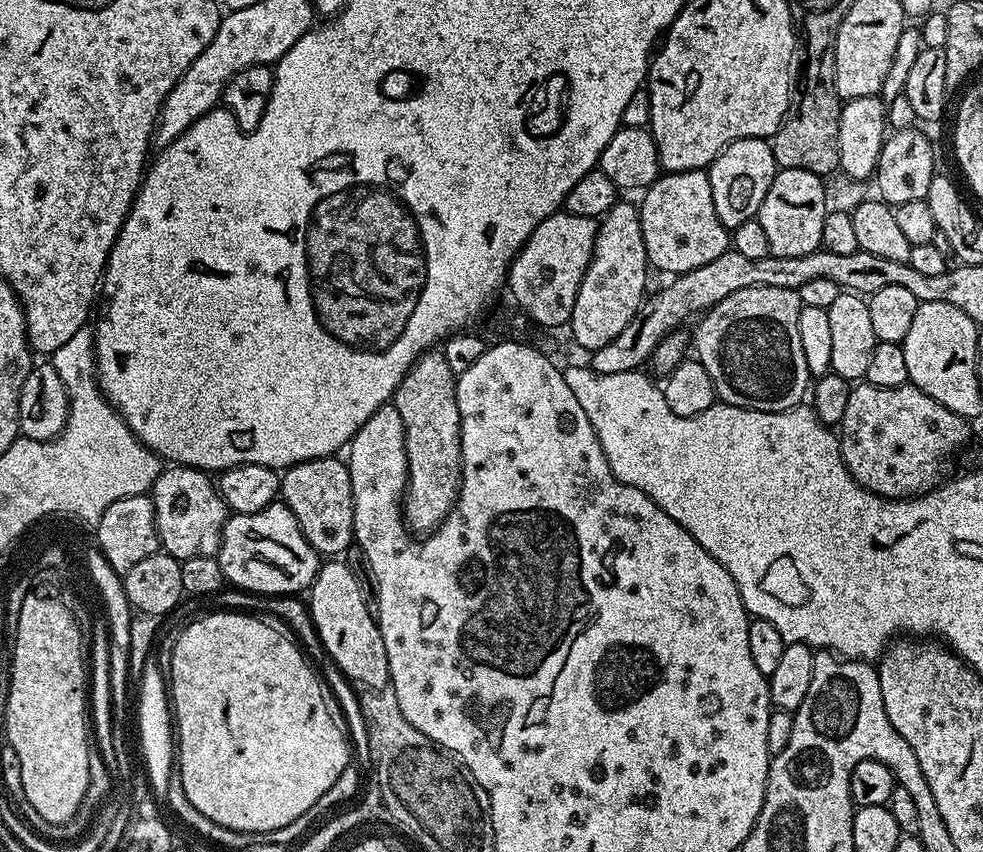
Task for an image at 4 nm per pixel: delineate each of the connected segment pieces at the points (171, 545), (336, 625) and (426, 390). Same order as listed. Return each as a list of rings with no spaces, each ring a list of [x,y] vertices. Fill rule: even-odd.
[[[165,467],[154,482],[150,495],[156,511],[156,529],[163,551],[178,561],[199,556],[216,556],[219,553],[230,509],[221,498],[219,487],[209,473],[201,472],[198,468]]]
[[[332,558],[321,563],[318,574],[312,582],[310,589],[310,611],[312,621],[316,627],[316,633],[320,635],[323,651],[332,655],[332,660],[352,680],[357,680],[364,688],[389,687],[388,659],[386,658],[386,646],[382,642],[382,634],[378,620],[371,617],[366,610],[366,602],[362,600],[358,578],[355,577],[348,562],[340,558]]]
[[[429,350],[417,356],[410,370],[398,386],[394,403],[398,414],[402,414],[402,426],[406,438],[406,458],[408,459],[408,486],[404,489],[404,523],[413,533],[431,534],[441,522],[453,515],[460,498],[460,411],[456,397],[456,378],[443,351]]]

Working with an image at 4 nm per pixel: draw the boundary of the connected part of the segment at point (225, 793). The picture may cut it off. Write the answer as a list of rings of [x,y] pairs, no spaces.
[[[216,610],[213,613],[213,616],[204,616],[201,620],[194,621],[185,632],[181,631],[173,650],[170,669],[172,675],[172,680],[170,676],[170,704],[174,709],[174,728],[178,733],[178,775],[182,782],[182,790],[186,798],[194,802],[195,808],[202,810],[206,818],[218,822],[218,826],[261,834],[277,832],[279,828],[285,828],[290,822],[306,815],[318,802],[318,798],[322,798],[322,794],[326,794],[326,790],[330,790],[330,786],[338,782],[342,770],[350,766],[348,760],[350,740],[348,736],[340,740],[336,729],[327,726],[326,714],[322,714],[322,705],[320,705],[320,689],[316,687],[312,675],[308,672],[309,661],[306,662],[300,657],[299,647],[292,648],[291,639],[284,640],[282,633],[273,632],[268,625],[271,623],[259,615],[231,610]]]

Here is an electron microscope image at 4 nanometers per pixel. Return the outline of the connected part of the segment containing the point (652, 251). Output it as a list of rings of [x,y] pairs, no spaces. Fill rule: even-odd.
[[[705,169],[664,172],[643,190],[640,197],[638,207],[642,222],[642,242],[646,246],[648,263],[655,271],[657,268],[660,272],[679,274],[698,270],[698,266],[706,266],[706,262],[714,262],[718,254],[729,251],[730,232],[718,218],[718,210],[714,210],[714,190],[710,190],[710,178]]]

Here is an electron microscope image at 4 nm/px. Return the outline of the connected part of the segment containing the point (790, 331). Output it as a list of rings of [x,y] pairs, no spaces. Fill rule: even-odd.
[[[750,286],[750,290],[737,290],[735,294],[730,294],[730,298],[722,298],[707,312],[699,317],[700,325],[696,328],[696,352],[695,359],[706,366],[706,371],[710,373],[710,382],[714,382],[714,390],[717,397],[723,403],[733,404],[739,408],[753,408],[763,412],[781,412],[787,408],[795,408],[805,399],[810,388],[810,377],[806,366],[806,354],[802,354],[802,338],[798,338],[798,314],[801,310],[800,293],[794,288],[783,288],[782,286]]]

